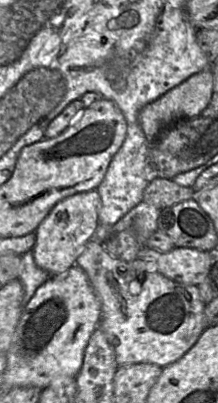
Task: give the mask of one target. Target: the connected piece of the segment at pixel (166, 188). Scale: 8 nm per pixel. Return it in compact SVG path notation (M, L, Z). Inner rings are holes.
M155 178L145 188L143 200L159 209L195 198L192 187L177 185L171 179Z

